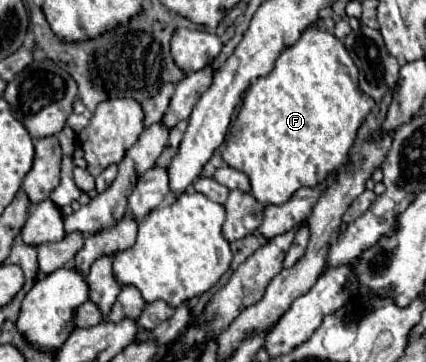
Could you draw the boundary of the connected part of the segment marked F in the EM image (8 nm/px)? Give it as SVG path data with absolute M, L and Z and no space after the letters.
M312 26L312 28L306 28L306 30L302 32L302 36L298 38L296 44L292 44L292 46L288 46L288 48L284 48L284 50L280 52L280 56L276 58L274 68L272 68L270 74L260 76L260 78L246 90L246 96L244 96L244 100L242 100L242 108L240 108L240 112L238 112L238 116L236 116L232 128L230 128L230 134L228 134L228 138L226 138L226 148L222 148L222 158L224 158L224 162L226 162L228 166L244 172L244 174L250 178L252 194L254 194L254 198L256 198L258 202L262 202L262 204L284 204L298 188L318 184L320 180L328 178L334 170L340 168L340 164L344 164L344 162L348 160L346 156L348 156L348 152L350 152L350 148L352 148L352 144L354 144L354 140L356 140L358 128L362 126L364 118L370 114L372 108L374 108L374 100L360 90L360 86L358 86L358 68L356 68L354 60L350 58L348 50L344 48L344 44L342 44L334 34L330 34L328 30L318 30L318 28Z

